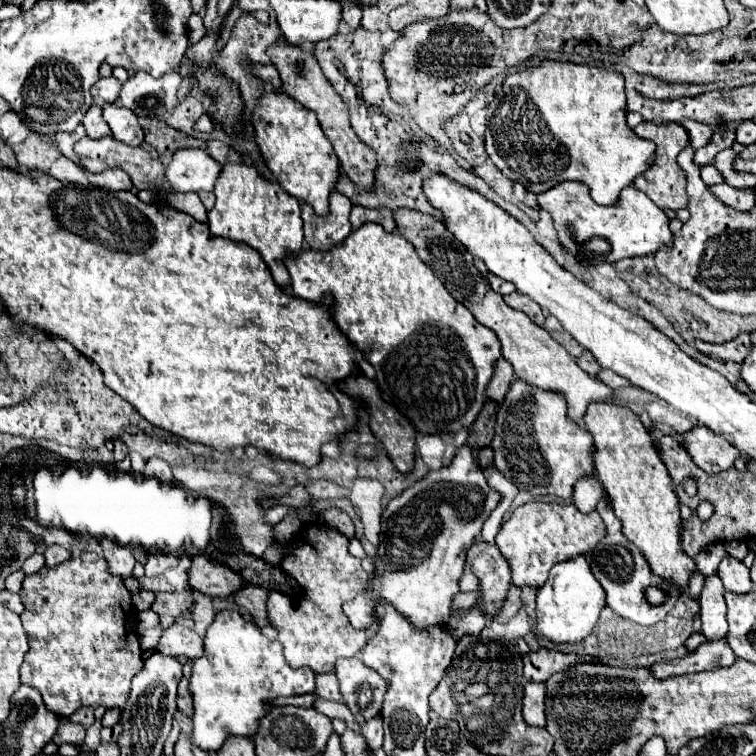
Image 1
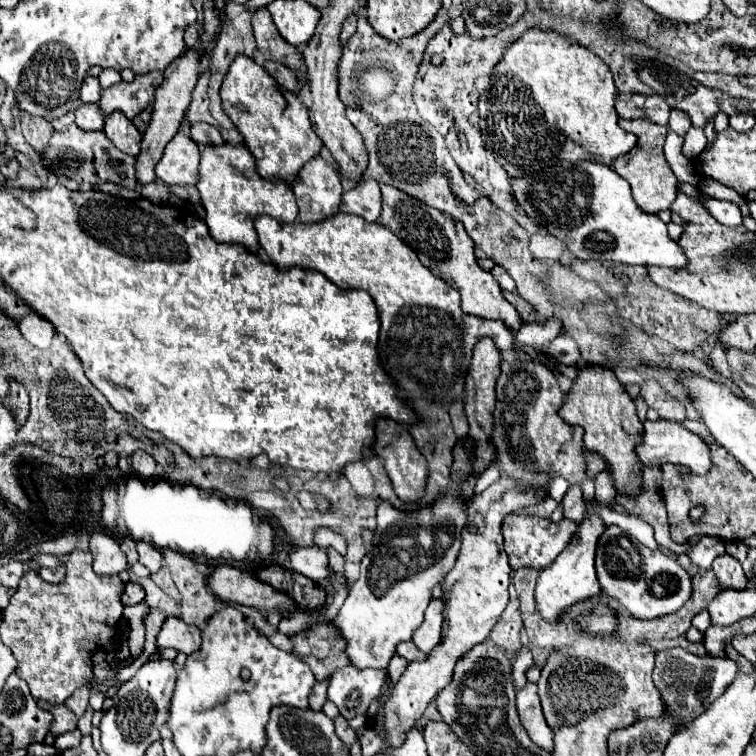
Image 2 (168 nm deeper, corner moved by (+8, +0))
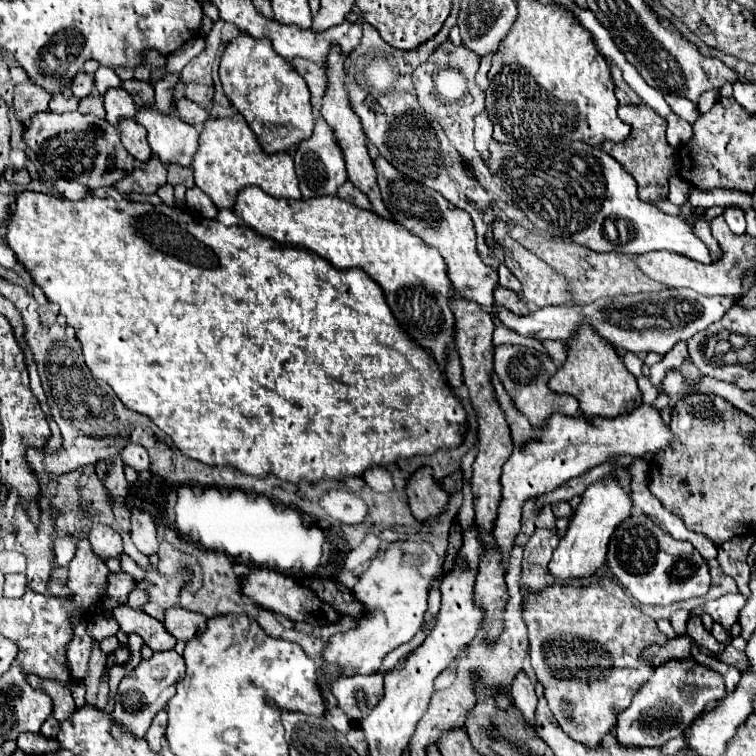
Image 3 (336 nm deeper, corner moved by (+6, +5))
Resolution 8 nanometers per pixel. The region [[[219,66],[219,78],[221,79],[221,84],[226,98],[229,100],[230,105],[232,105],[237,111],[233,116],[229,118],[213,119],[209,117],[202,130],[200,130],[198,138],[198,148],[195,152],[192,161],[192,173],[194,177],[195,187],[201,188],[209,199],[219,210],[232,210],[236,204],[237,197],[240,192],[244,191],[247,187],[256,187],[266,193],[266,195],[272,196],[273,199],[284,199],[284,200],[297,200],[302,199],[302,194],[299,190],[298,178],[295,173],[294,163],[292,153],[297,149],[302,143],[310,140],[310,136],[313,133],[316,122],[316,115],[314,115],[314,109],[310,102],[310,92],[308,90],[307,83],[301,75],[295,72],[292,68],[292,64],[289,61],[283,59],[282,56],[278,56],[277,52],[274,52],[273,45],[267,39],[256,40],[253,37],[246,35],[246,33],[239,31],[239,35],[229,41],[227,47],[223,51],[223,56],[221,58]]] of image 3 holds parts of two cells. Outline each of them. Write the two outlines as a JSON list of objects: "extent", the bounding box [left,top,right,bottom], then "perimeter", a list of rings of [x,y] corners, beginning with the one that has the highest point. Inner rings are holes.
[{"extent":[219,31,317,154],"perimeter":[[[239,31],[239,35],[227,44],[220,64],[219,78],[226,98],[235,108],[236,113],[245,118],[265,154],[293,153],[302,143],[310,140],[317,116],[314,115],[310,102],[307,83],[299,73],[295,72],[289,61],[274,52],[269,40],[256,40]]]},{"extent":[192,113,302,211],"perimeter":[[[239,113],[222,119],[209,117],[207,122],[205,122],[199,133],[198,148],[192,161],[192,173],[195,187],[201,188],[209,196],[209,199],[217,207],[217,211],[233,211],[238,195],[247,187],[259,188],[266,195],[272,196],[273,199],[302,199],[292,153],[265,154],[261,149],[259,141],[257,141],[255,133],[249,128],[247,121]]]}]

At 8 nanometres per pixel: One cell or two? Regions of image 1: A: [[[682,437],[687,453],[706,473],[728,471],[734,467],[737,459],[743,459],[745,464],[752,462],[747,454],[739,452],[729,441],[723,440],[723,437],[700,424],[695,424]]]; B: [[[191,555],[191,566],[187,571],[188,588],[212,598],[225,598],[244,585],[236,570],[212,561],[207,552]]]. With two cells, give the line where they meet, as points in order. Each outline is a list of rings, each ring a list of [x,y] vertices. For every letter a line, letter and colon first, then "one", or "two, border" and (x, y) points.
A: one
B: one

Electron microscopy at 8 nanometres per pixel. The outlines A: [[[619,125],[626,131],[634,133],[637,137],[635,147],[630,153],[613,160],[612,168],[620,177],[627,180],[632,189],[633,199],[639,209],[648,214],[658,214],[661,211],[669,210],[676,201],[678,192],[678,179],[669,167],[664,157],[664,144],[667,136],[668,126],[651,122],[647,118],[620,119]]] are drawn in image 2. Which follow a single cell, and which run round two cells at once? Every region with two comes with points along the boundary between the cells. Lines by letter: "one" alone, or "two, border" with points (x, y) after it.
A: one

